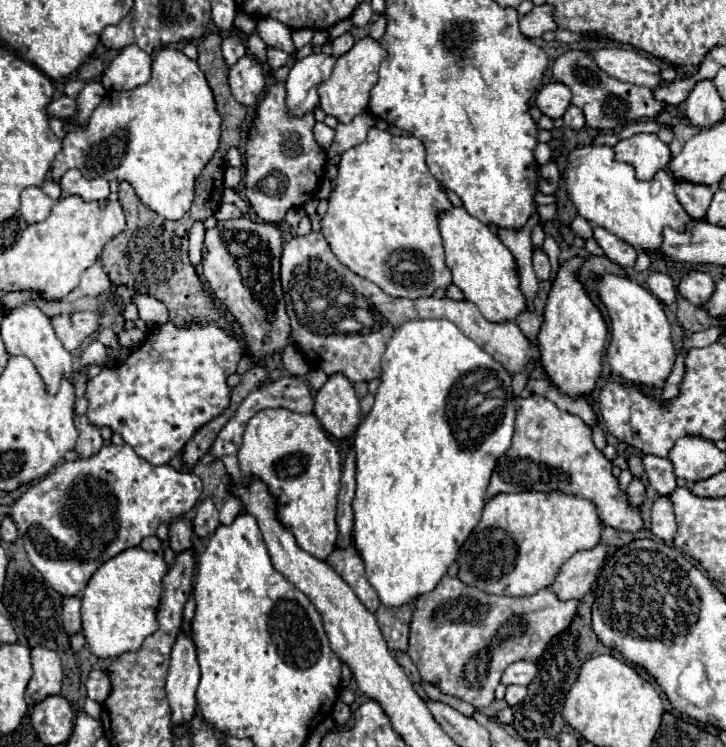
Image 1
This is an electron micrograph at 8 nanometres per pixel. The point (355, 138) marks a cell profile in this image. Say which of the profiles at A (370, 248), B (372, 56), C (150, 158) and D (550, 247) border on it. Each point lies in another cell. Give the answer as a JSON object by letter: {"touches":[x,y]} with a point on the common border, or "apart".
{"A":{"touches":[359,143]},"B":{"touches":[352,118]},"C":"apart","D":"apart"}

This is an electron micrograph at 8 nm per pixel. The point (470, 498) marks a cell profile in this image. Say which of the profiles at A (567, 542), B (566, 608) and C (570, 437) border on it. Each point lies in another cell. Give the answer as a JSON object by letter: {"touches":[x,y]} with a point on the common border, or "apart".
{"A":{"touches":[471,531]},"B":{"touches":[431,590]},"C":{"touches":[504,452]}}

